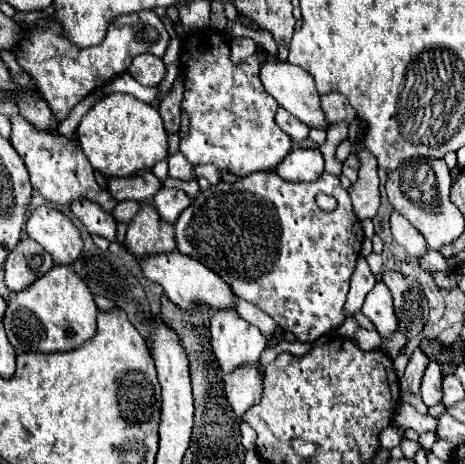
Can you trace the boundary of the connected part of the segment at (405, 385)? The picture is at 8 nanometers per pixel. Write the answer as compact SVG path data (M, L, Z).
M416 349L410 355L408 365L406 365L406 373L400 379L400 389L402 391L412 391L412 393L418 393L420 391L420 381L422 381L422 375L424 375L424 369L426 369L428 361L430 359L420 349Z

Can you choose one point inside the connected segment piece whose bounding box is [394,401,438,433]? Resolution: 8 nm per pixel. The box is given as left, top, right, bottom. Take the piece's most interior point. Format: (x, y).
(406, 416)

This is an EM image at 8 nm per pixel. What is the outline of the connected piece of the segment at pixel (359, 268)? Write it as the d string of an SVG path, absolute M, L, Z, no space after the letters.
M360 257L356 263L354 275L352 275L352 285L348 291L346 305L344 305L344 311L348 311L348 317L352 317L356 311L360 311L360 307L366 299L366 293L374 287L374 283L376 283L376 275L372 275L366 259Z

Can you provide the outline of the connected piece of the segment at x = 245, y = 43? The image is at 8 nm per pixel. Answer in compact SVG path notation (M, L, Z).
M236 37L232 39L232 61L234 63L242 63L248 55L256 53L256 43L252 39L246 39L246 37Z

